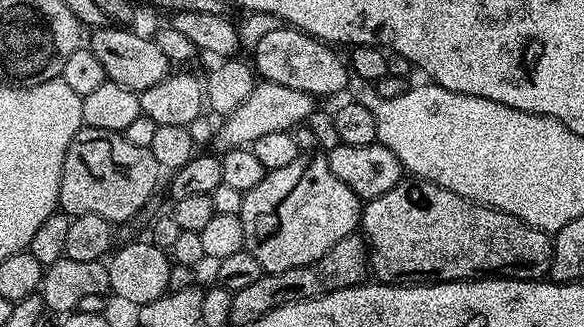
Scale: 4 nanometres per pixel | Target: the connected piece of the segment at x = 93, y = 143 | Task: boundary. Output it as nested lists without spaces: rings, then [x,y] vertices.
[[[82,127],[81,131],[75,134],[75,138],[63,158],[57,202],[60,211],[70,218],[79,214],[99,214],[99,218],[107,218],[110,222],[129,220],[152,198],[153,191],[157,188],[157,179],[160,176],[163,176],[163,170],[159,166],[159,162],[155,162],[155,154],[151,154],[149,148],[127,142],[124,134],[119,132]]]

